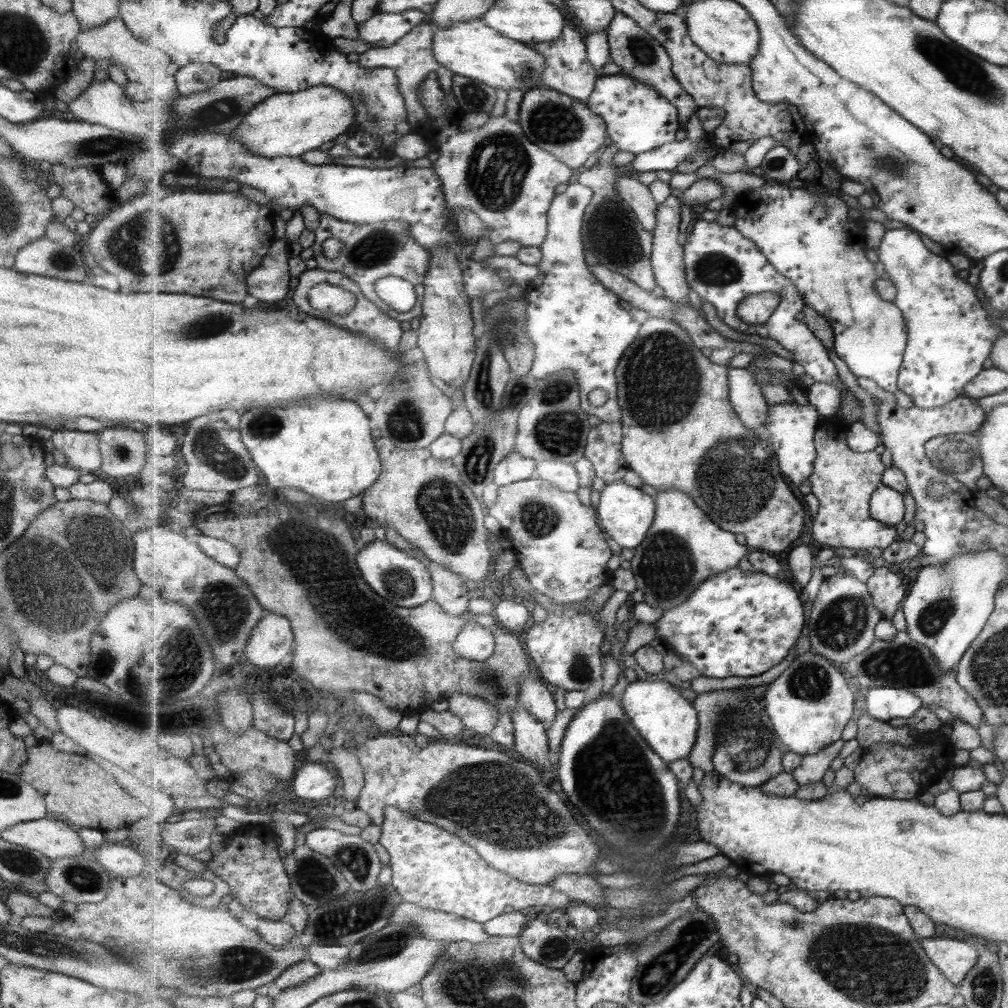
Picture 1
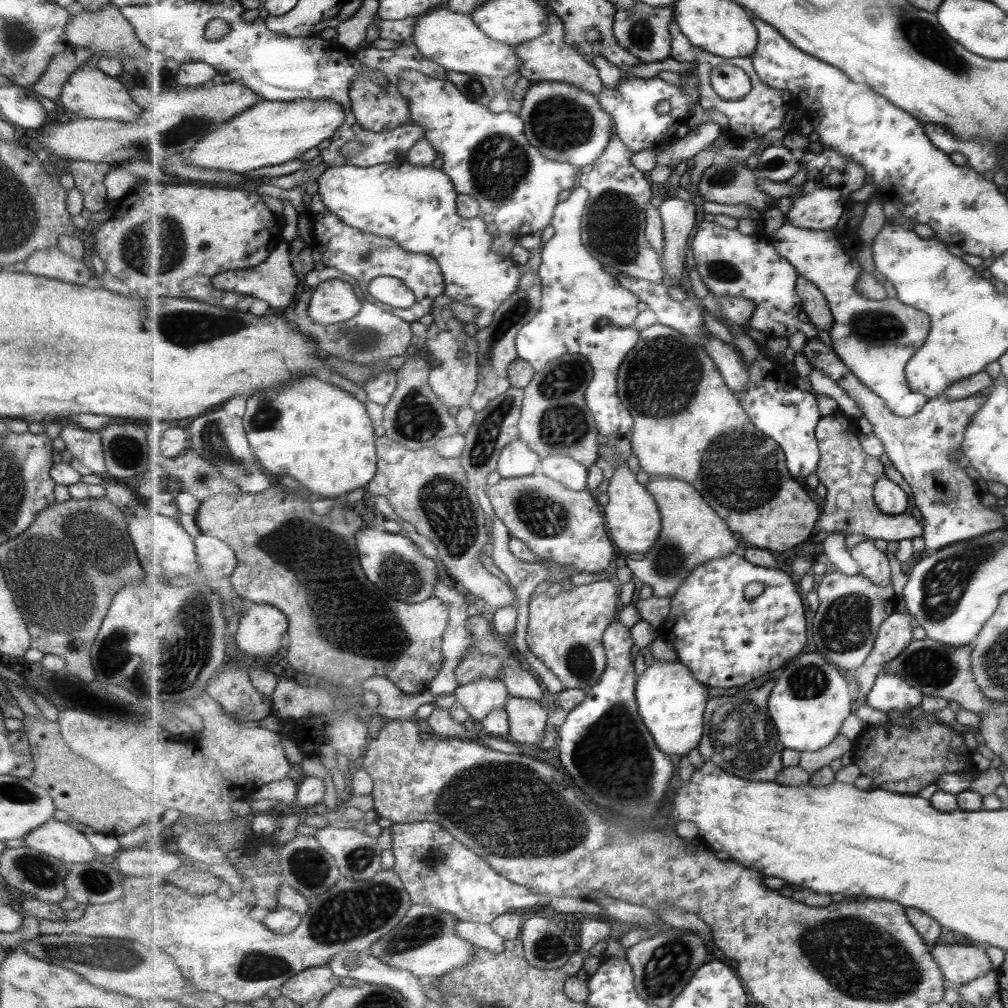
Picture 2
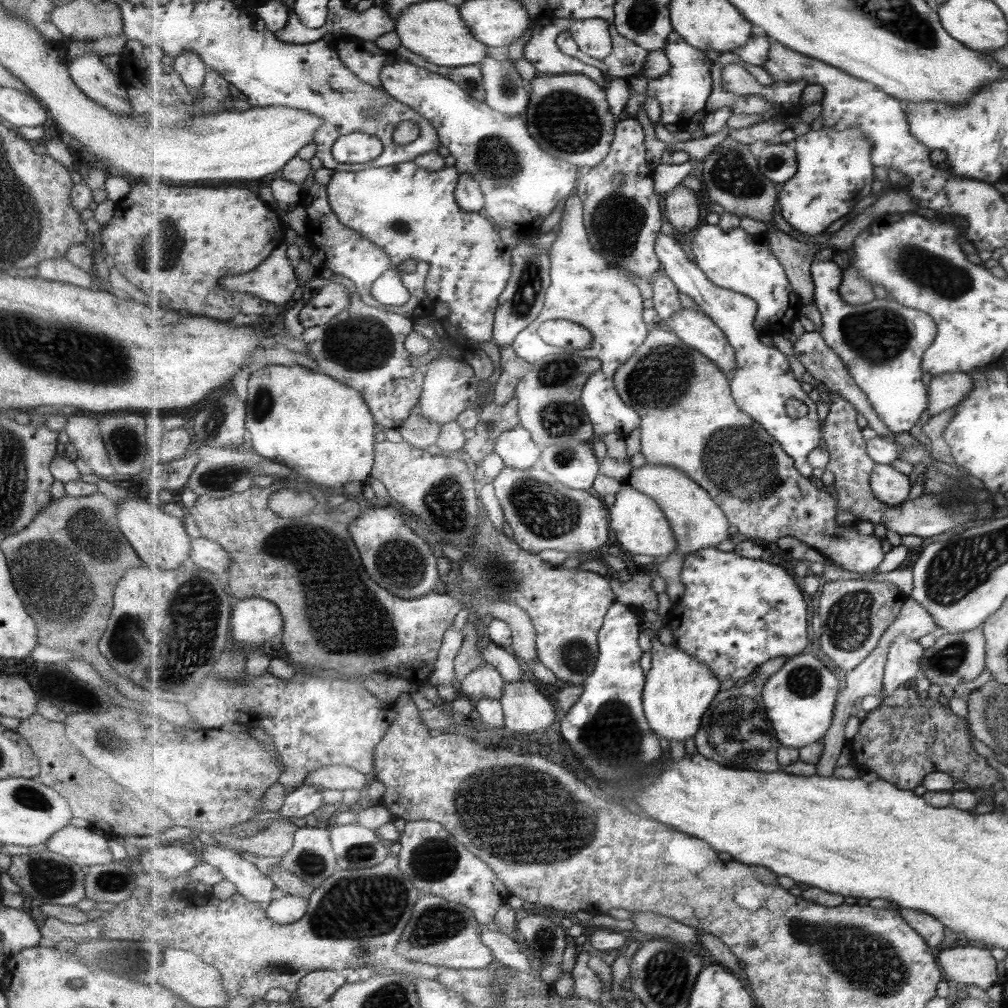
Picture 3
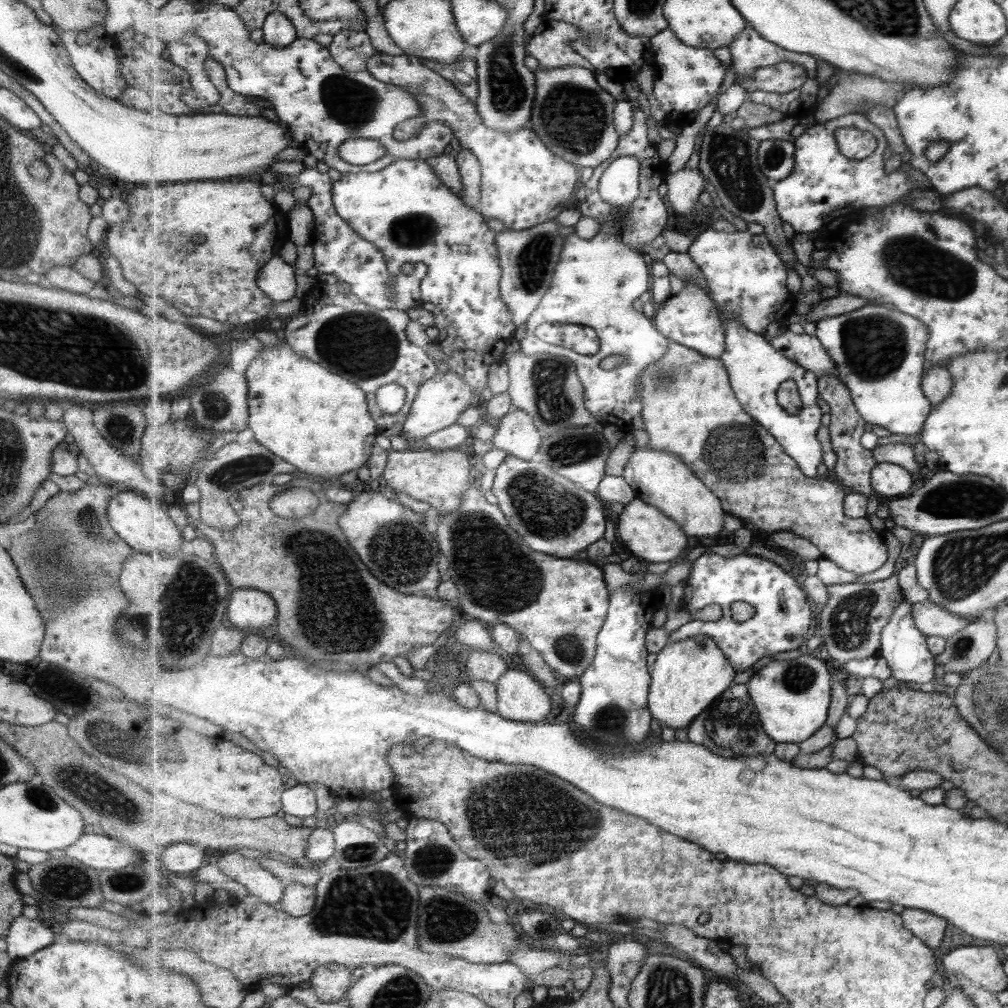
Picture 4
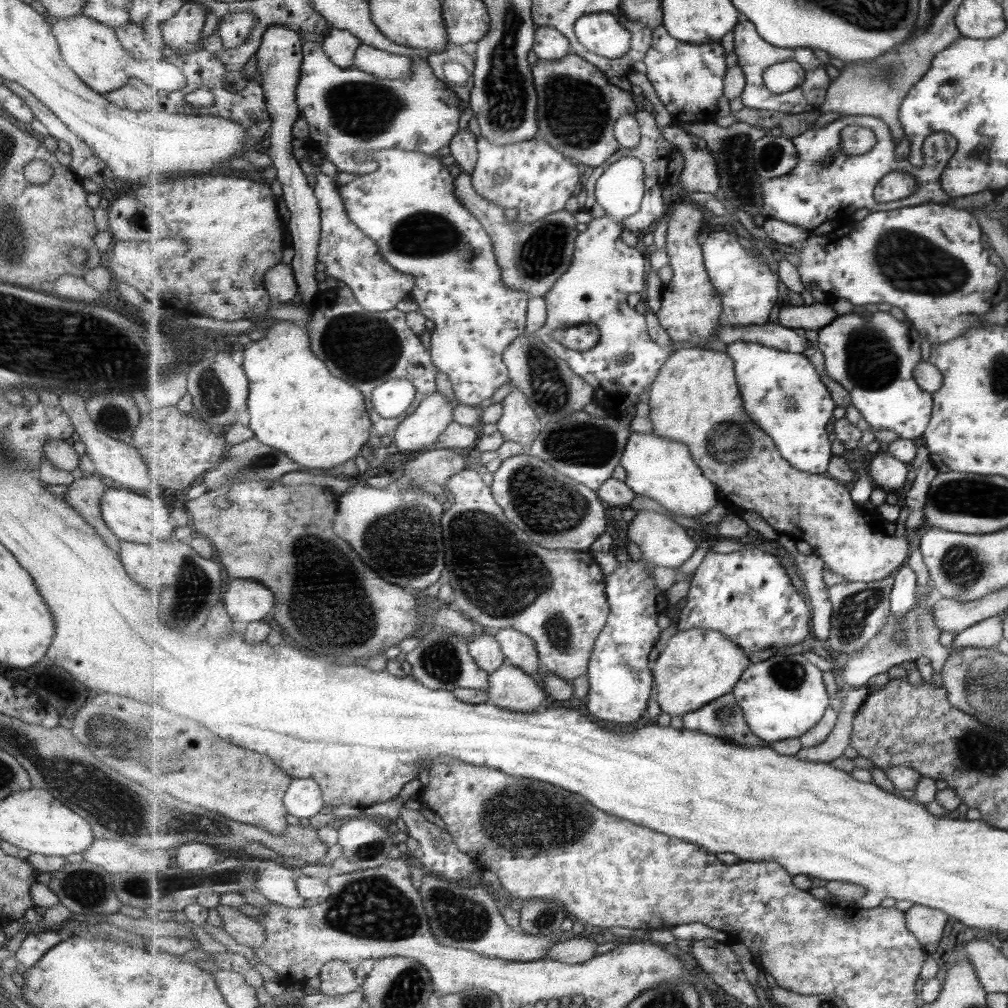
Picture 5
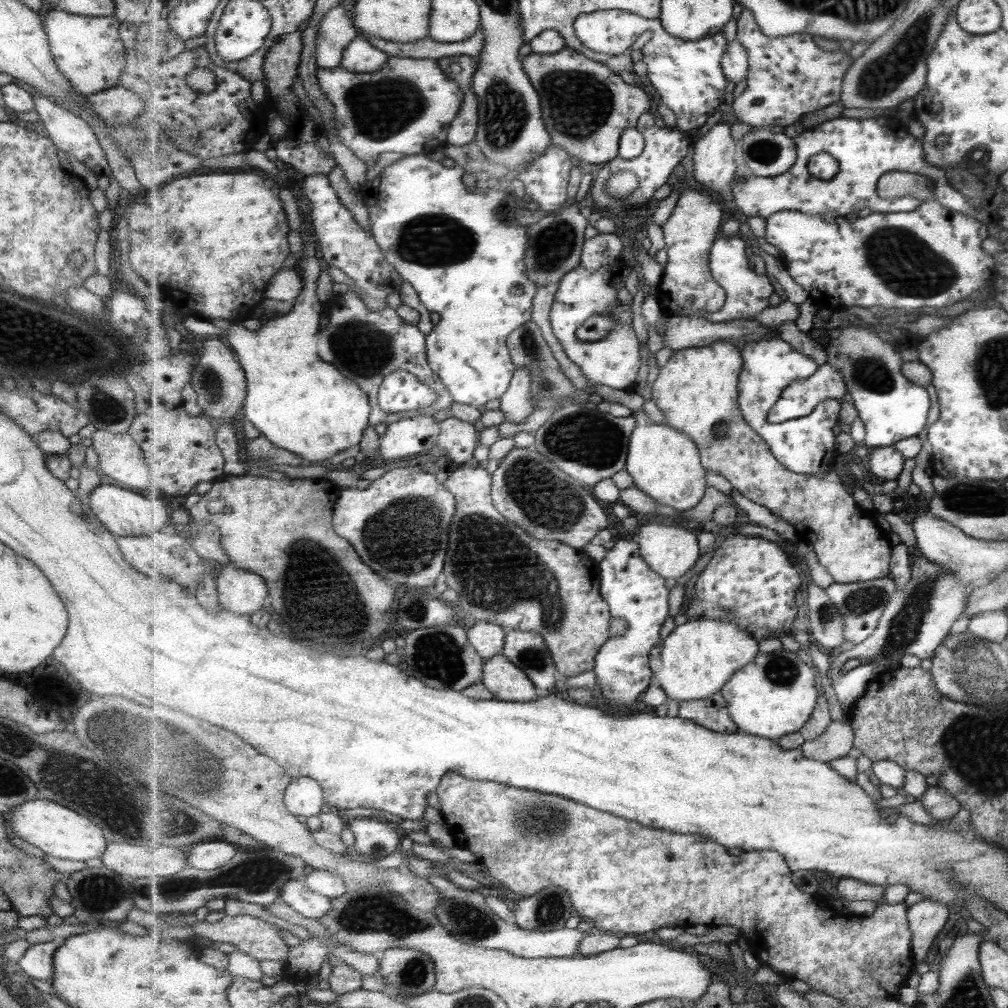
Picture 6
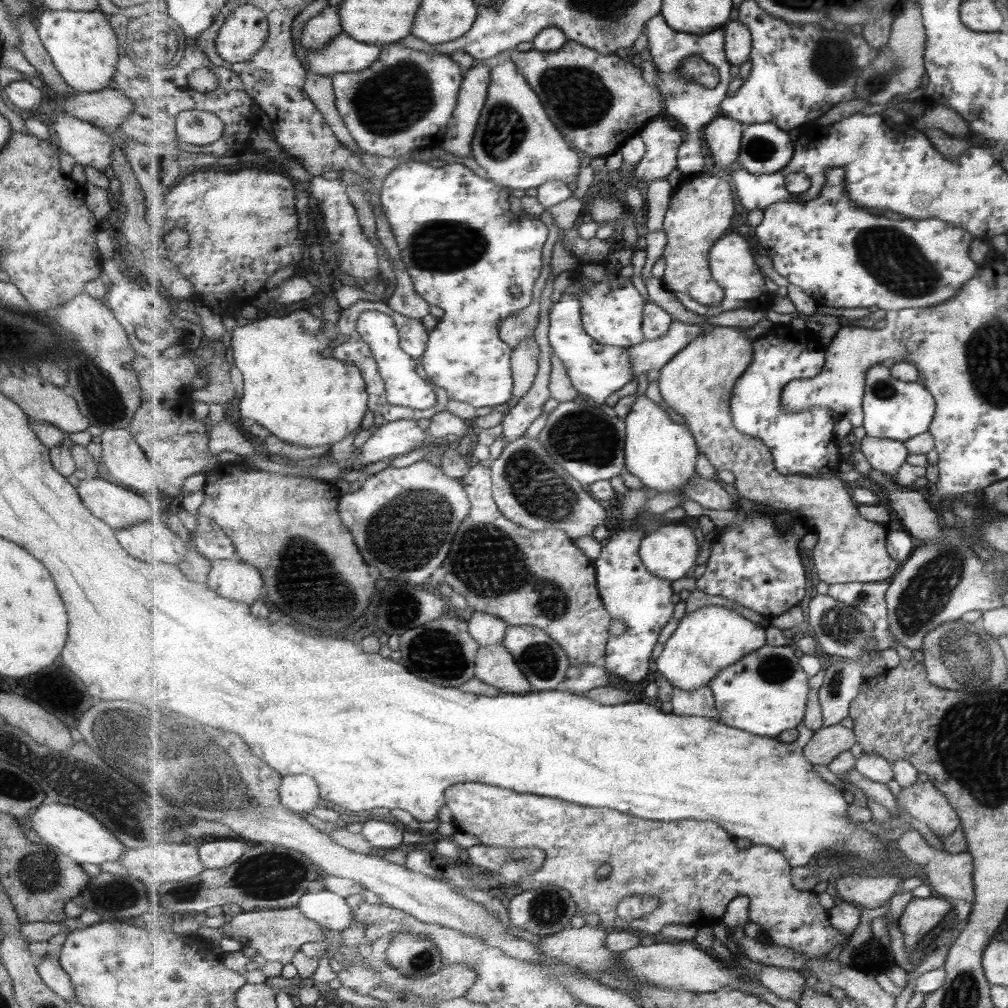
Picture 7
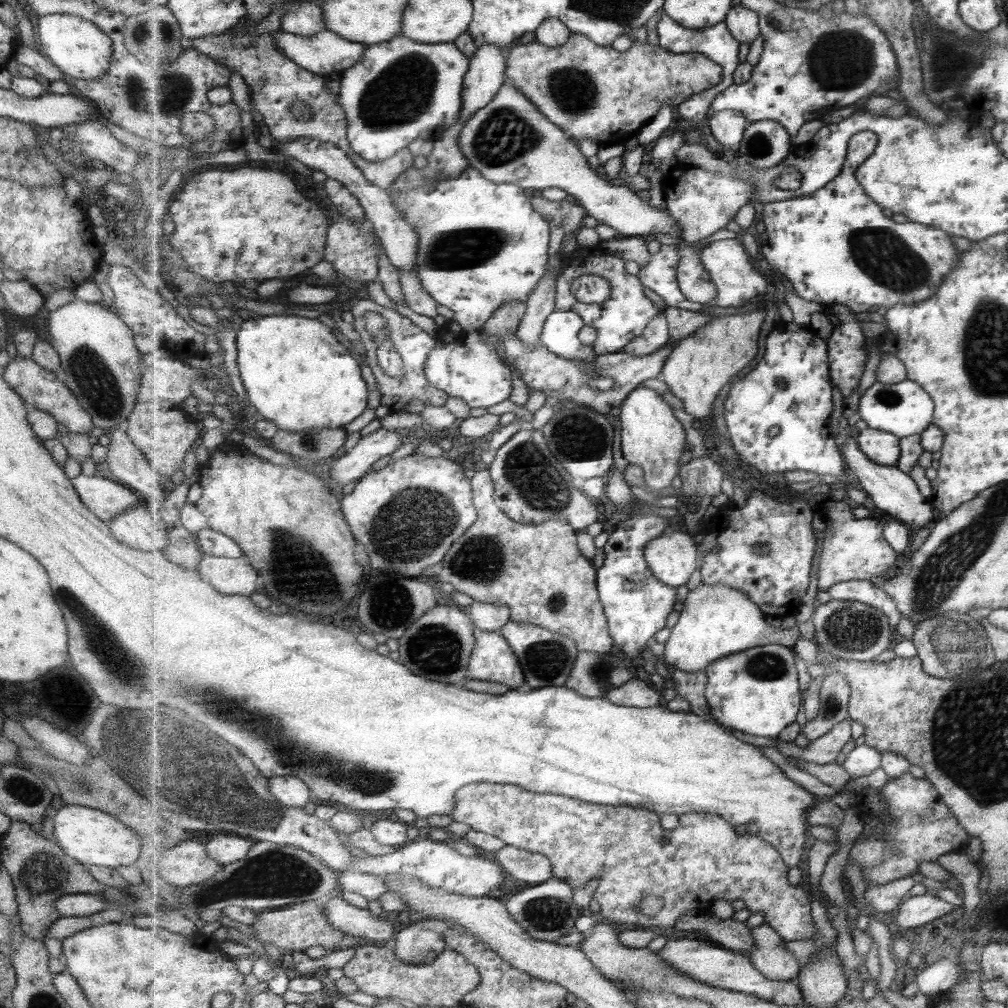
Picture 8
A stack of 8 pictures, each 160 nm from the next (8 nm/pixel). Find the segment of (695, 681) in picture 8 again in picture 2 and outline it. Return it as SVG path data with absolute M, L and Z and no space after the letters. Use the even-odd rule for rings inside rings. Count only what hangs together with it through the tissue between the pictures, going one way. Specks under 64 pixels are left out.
M770 678L759 687L734 691L737 696L721 695L707 702L705 732L698 746L705 761L711 761L721 770L747 781L776 781L785 769L782 756L786 749L768 707L776 682L777 679Z

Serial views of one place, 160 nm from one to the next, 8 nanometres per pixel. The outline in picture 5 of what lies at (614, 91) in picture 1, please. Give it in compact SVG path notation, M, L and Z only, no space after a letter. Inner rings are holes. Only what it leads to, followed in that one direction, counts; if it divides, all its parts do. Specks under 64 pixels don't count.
M663 24L654 30L652 47L644 62L647 76L673 119L689 123L714 123L717 120L717 108L724 96L728 73L725 55L720 42L686 43L672 37Z

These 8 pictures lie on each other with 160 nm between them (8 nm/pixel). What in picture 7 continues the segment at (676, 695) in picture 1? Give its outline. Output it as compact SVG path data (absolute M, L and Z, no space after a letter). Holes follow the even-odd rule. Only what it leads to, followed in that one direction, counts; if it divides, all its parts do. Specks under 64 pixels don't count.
M709 604L680 620L676 630L664 643L660 656L655 660L656 670L673 687L693 692L709 685L722 670L737 664L766 644L765 628L749 621L737 611Z

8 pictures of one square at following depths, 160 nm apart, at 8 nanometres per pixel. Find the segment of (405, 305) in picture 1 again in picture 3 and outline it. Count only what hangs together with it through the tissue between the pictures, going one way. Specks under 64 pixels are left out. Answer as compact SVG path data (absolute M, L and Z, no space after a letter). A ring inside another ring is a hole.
M416 161L404 162L386 167L371 167L362 171L334 171L328 184L328 201L340 221L349 228L361 233L384 248L391 257L392 267L372 285L372 296L383 305L404 306L411 301L411 294L404 286L402 276L398 272L398 264L405 260L415 259L430 264L430 275L425 294L434 304L445 303L451 312L446 317L451 326L468 337L472 343L462 339L453 340L462 352L479 350L475 342L493 342L497 309L509 279L513 274L513 257L503 244L499 228L483 212L465 212L456 199L460 172L456 165L443 170L429 171L419 166Z

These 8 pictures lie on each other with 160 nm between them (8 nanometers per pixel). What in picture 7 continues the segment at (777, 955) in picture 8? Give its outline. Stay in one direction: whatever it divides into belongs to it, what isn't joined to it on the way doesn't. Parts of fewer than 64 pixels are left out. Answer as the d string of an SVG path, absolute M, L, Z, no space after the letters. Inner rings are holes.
M765 966L759 975L760 982L771 992L783 1000L793 1000L798 1003L802 999L803 991L807 989L807 977L797 973L797 970Z

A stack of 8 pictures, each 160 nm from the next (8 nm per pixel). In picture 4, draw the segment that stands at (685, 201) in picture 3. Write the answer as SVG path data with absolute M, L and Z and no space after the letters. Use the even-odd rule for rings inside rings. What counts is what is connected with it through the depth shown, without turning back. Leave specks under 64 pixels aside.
M699 166L683 168L668 175L668 200L673 212L682 219L695 210L701 192L705 192L705 179Z

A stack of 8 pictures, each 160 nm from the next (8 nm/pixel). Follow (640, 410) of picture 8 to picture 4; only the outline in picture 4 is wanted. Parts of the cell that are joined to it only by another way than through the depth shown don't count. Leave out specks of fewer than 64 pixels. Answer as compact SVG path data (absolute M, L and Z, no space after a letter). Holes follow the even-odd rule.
M649 444L644 448L636 447L624 477L635 490L637 497L672 517L688 536L713 538L723 532L726 512L720 497L685 464L685 461L672 452L659 452L650 448Z

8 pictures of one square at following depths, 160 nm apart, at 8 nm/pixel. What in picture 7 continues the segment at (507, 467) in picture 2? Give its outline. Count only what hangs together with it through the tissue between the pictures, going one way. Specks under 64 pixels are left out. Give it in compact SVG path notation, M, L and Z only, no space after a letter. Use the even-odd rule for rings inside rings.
M534 336L524 340L513 351L512 369L514 378L513 396L521 400L533 388L540 367L540 346Z

